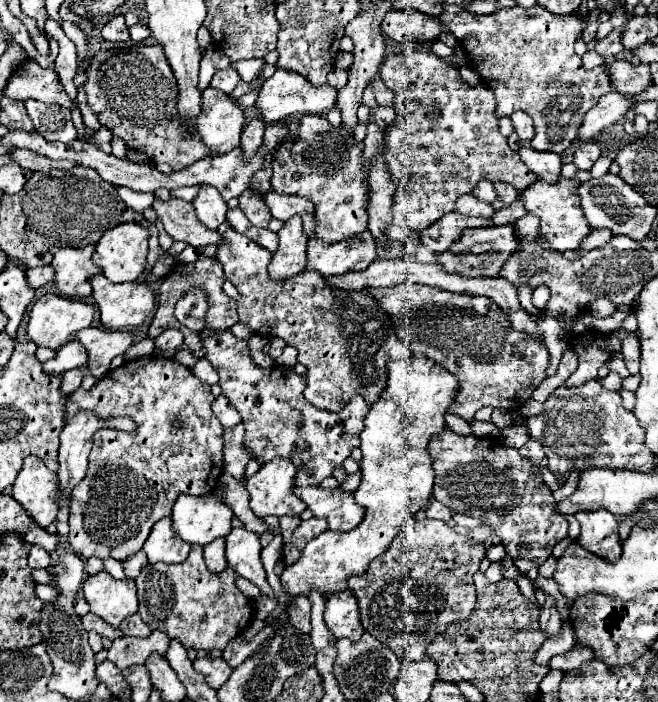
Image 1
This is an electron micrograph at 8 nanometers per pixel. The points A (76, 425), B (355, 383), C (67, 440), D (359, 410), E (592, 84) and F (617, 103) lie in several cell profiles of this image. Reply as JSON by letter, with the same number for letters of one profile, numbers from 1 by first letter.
{"A":1,"B":2,"C":1,"D":3,"E":4,"F":5}

